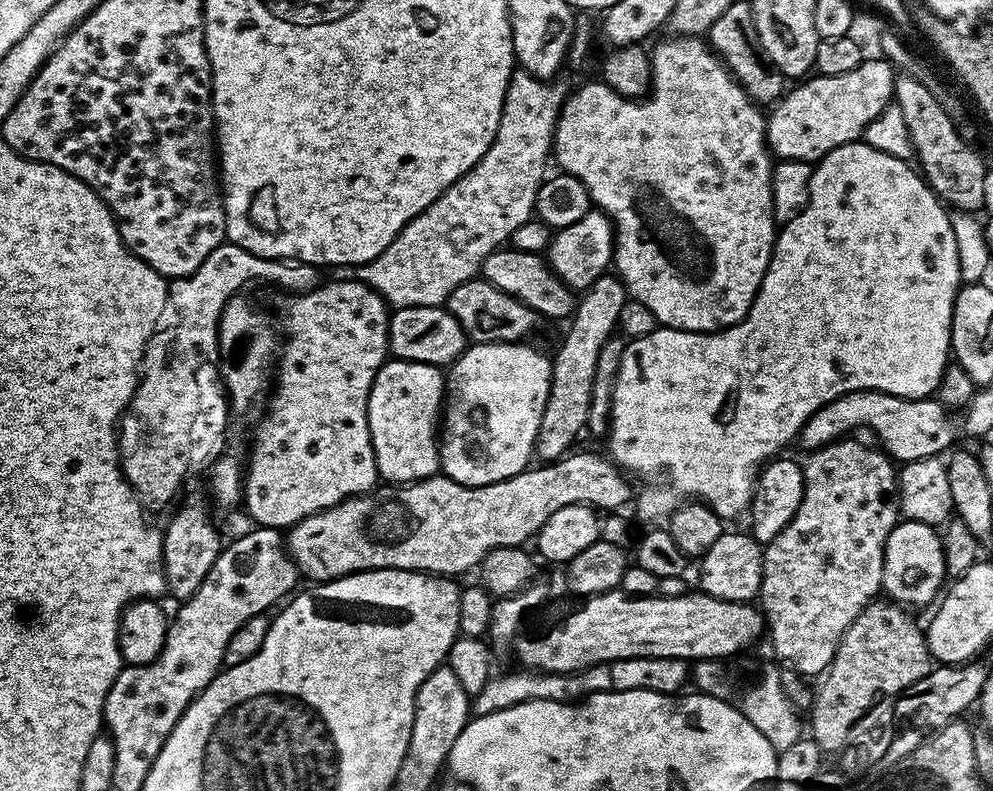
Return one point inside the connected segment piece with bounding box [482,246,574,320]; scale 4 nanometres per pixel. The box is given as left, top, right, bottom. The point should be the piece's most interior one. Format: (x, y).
(527, 276)

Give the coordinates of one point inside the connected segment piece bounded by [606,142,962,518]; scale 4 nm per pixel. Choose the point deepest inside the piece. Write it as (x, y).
(858, 296)

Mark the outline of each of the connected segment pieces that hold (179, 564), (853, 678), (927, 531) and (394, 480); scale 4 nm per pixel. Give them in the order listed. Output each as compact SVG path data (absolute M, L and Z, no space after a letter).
M192 496L172 516L168 529L163 529L164 537L164 577L166 578L166 592L173 596L176 602L189 600L202 586L202 578L210 574L210 566L218 558L222 547L220 532L208 513L208 504L200 496Z
M877 598L865 606L842 634L838 650L812 700L810 738L821 753L845 751L844 743L853 739L858 725L877 704L899 696L932 671L934 661L928 651L925 629L921 625L919 628L908 612L911 611L907 607L891 599Z
M907 518L901 519L894 526L894 530L890 530L884 547L883 591L893 601L904 606L913 606L912 604L918 603L919 600L928 600L932 595L935 597L941 591L945 580L944 545L941 533L931 524L914 522Z
M392 358L380 367L368 399L368 425L381 481L399 486L437 475L438 425L445 399L446 376L435 364Z

